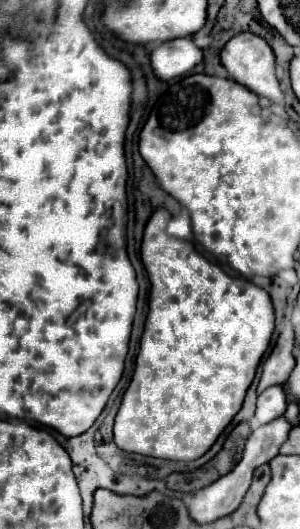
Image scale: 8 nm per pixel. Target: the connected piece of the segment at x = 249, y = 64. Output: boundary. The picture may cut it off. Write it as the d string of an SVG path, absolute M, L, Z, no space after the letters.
M242 32L236 34L222 50L220 54L224 68L228 70L230 78L234 78L238 84L246 86L248 90L256 92L258 96L266 96L276 104L284 104L284 94L280 90L280 82L276 80L276 58L272 56L272 48L268 48L268 42L264 42L260 36Z

